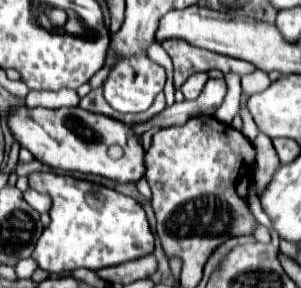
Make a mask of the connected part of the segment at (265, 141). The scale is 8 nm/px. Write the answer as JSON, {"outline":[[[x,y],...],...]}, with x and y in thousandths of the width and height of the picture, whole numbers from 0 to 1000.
{"outline":[[[857,462],[857,476],[837,490],[850,517],[850,566],[844,566],[844,622],[850,622],[850,656],[864,677],[864,656],[890,642],[890,622],[904,622],[904,601],[917,573],[930,573],[917,524],[904,510],[904,483],[890,483],[877,462]]]}

